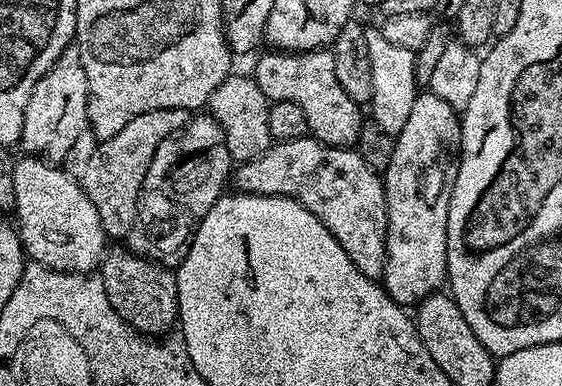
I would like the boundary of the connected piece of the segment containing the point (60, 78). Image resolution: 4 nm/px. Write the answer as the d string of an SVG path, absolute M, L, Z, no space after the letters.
M76 46L66 48L60 58L56 58L56 62L42 75L40 82L36 82L36 86L32 90L32 98L28 98L28 106L24 110L24 126L22 127L22 138L20 148L23 148L23 153L39 157L47 162L60 162L64 158L64 154L68 154L68 150L76 142L76 138L80 138L82 132L87 131L88 121L86 119L86 101L88 99L88 82L84 74L84 62L80 62L80 50Z

